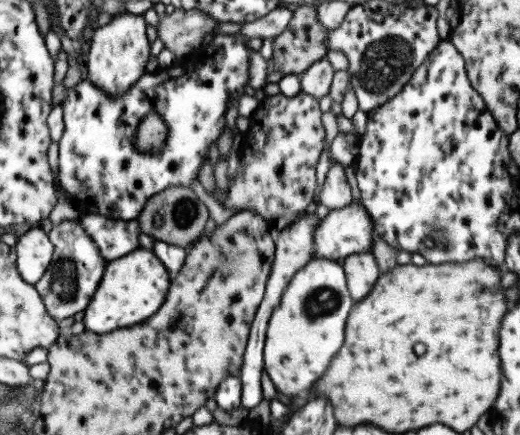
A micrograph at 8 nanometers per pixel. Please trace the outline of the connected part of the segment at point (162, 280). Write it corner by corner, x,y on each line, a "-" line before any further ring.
148,246
109,261
92,300
83,310
85,330
106,334
148,320
164,304
170,283
170,272

